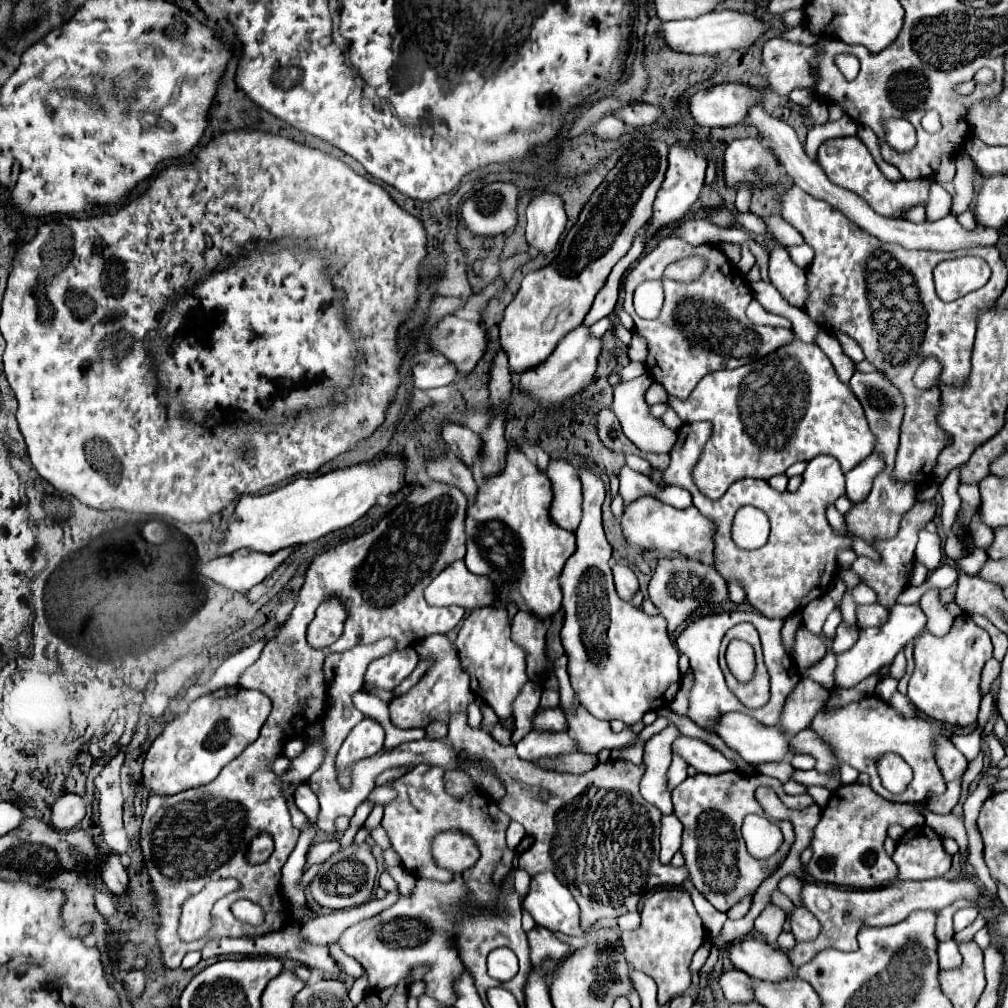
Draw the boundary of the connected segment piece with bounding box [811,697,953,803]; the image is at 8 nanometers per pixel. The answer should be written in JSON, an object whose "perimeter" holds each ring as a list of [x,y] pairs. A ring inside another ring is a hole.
{"perimeter":[[[865,697],[857,703],[845,705],[841,709],[833,711],[819,711],[813,719],[811,729],[815,729],[833,749],[837,759],[847,759],[851,767],[855,767],[859,773],[867,773],[871,777],[871,787],[885,799],[889,801],[899,801],[899,803],[925,803],[929,801],[929,791],[933,795],[945,793],[945,779],[941,775],[941,769],[935,761],[935,737],[945,737],[949,739],[953,731],[939,723],[939,721],[929,721],[925,717],[905,717],[885,701],[877,697]],[[885,753],[897,753],[901,755],[915,773],[913,783],[909,783],[907,791],[901,795],[889,793],[879,779],[877,773],[877,761]]]}

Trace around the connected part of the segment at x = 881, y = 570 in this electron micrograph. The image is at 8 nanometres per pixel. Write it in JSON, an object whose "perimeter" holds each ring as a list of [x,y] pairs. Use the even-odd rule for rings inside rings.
{"perimeter":[[[917,501],[901,519],[901,527],[897,537],[889,539],[889,541],[877,541],[873,547],[881,553],[881,561],[873,561],[869,557],[859,557],[853,563],[853,571],[863,579],[865,585],[873,587],[879,595],[879,603],[885,607],[891,607],[895,603],[895,597],[909,585],[909,577],[911,577],[911,569],[913,569],[913,561],[915,561],[915,545],[917,545],[917,535],[921,529],[925,529],[925,525],[929,521],[933,521],[937,517],[937,503],[935,501]]]}

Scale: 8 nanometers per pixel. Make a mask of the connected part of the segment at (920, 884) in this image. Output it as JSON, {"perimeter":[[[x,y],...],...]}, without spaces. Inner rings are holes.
{"perimeter":[[[963,877],[959,881],[947,881],[947,879],[929,879],[929,881],[893,881],[887,887],[881,889],[845,889],[845,887],[836,887],[816,882],[809,882],[803,887],[803,903],[805,907],[821,921],[823,931],[817,941],[811,943],[797,943],[795,949],[785,951],[789,959],[793,961],[793,967],[801,967],[807,961],[811,961],[819,951],[823,949],[839,949],[839,951],[857,951],[857,933],[861,927],[883,927],[883,925],[895,925],[903,919],[907,919],[913,911],[935,911],[939,913],[941,909],[953,905],[959,899],[975,903],[977,909],[989,911],[995,909],[997,899],[987,895],[987,891],[973,879]]]}

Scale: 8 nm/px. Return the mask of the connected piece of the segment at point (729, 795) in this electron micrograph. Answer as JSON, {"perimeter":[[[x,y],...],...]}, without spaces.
{"perimeter":[[[725,771],[719,775],[697,773],[693,777],[687,777],[681,785],[673,789],[673,807],[675,807],[673,813],[683,823],[681,853],[685,857],[685,867],[689,867],[693,885],[717,911],[729,911],[743,897],[753,895],[757,887],[779,867],[779,863],[787,857],[793,845],[793,825],[789,821],[779,821],[779,827],[785,837],[785,843],[781,845],[779,853],[775,853],[769,861],[757,861],[755,857],[749,857],[745,841],[741,837],[741,823],[749,813],[763,815],[763,809],[753,795],[759,785],[773,787],[779,799],[791,809],[805,809],[813,803],[813,797],[809,793],[797,797],[787,795],[783,791],[783,783],[773,777],[767,775],[745,777],[743,773],[735,771]]]}

